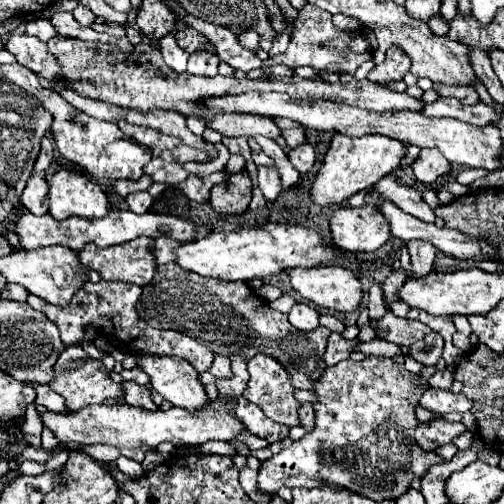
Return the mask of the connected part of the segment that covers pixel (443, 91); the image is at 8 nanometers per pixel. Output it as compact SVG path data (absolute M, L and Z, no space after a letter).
M434 87L440 95L448 95L448 97L456 97L462 103L478 103L478 93L474 87Z

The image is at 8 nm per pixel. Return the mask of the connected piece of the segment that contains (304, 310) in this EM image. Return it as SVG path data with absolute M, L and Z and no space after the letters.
M296 303L296 305L292 307L292 311L288 313L290 323L292 323L296 329L302 329L302 331L310 331L310 329L318 327L318 325L320 325L320 323L318 323L318 317L320 317L320 313L318 313L314 307L306 305L306 303Z

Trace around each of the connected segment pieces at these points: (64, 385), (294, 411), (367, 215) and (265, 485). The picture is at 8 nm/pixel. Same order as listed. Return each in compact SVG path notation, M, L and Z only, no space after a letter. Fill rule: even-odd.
M70 345L60 353L60 357L56 361L56 367L54 367L56 379L50 383L50 387L66 399L70 411L78 411L92 403L104 403L106 399L122 399L122 395L124 395L122 385L114 383L108 375L108 371L102 371L100 367L104 367L104 365L98 359L90 359L80 349L80 345Z
M256 355L250 359L250 381L248 387L244 389L244 397L248 401L252 401L254 405L258 405L272 421L276 423L284 423L284 425L300 425L298 419L298 401L294 399L294 387L286 375L286 369L272 357L266 355Z
M374 203L340 207L330 219L334 243L344 251L376 251L390 239L390 223Z
M370 355L364 361L346 359L334 367L328 367L324 375L320 375L320 379L314 381L312 387L312 393L316 395L316 401L312 403L316 415L314 429L306 433L300 441L294 441L288 449L282 449L280 453L262 461L258 471L258 491L266 493L268 497L274 497L280 487L314 489L326 483L344 487L376 503L382 503L386 499L398 499L408 489L412 489L414 479L420 479L428 473L428 467L444 463L444 457L440 457L436 451L420 449L420 445L414 439L414 429L420 425L414 409L424 389L428 389L428 385L420 385L418 375L408 373L404 365L398 365L392 359L384 357ZM394 417L400 423L396 429L400 429L404 437L374 437L388 423L388 419L392 423Z

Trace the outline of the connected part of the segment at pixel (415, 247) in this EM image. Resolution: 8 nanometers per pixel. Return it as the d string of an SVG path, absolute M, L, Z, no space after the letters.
M414 239L414 241L408 241L406 243L408 247L408 253L410 253L410 259L412 259L412 267L414 267L414 275L416 277L422 277L424 273L430 273L432 271L432 261L434 261L434 245L428 243L428 241L420 241L420 239Z

